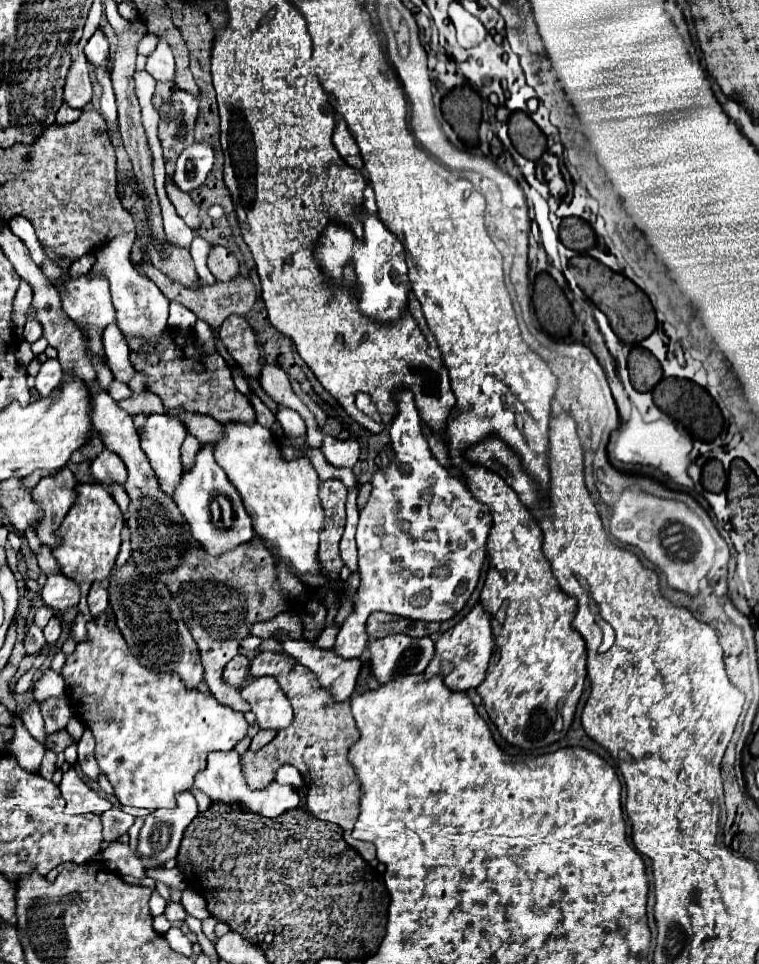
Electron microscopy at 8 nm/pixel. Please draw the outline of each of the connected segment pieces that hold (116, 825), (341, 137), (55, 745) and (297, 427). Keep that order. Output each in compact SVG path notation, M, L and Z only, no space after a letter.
M110 808L108 812L102 814L102 824L104 824L104 840L112 842L128 832L128 828L134 824L134 816L122 812L120 808Z
M338 116L338 124L336 124L336 130L334 130L334 146L336 150L340 152L340 156L352 166L352 168L358 168L362 170L364 164L362 164L362 156L360 156L360 148L354 140L354 136L348 132L348 126L344 122L342 116Z
M60 730L60 732L54 732L54 734L46 736L46 742L44 742L44 746L48 750L56 752L56 754L58 752L64 752L70 744L72 744L72 738L70 738L70 734L66 730Z
M278 406L276 418L278 418L280 426L286 430L286 434L288 434L290 440L306 438L306 424L304 424L304 420L300 418L298 412L294 412L294 410L286 408L286 406Z

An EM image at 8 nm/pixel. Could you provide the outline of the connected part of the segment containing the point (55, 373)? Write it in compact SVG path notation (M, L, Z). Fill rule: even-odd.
M46 360L36 376L36 390L38 394L50 396L52 388L60 388L60 380L62 380L62 368L58 360Z

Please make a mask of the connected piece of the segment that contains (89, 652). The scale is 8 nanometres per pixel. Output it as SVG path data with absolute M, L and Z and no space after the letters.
M108 612L96 616L86 624L88 640L78 642L76 650L66 656L66 664L60 676L66 680L66 692L70 694L74 716L92 730L96 740L96 760L116 790L120 804L138 808L172 808L176 806L176 794L190 790L196 772L206 768L206 756L210 752L228 752L238 740L246 736L248 724L244 714L220 704L212 694L202 694L196 688L186 688L180 676L174 672L156 672L144 668L126 646L116 624Z

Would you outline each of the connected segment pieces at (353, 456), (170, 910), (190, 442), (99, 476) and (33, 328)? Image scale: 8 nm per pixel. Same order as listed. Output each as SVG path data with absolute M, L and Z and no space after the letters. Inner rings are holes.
M324 436L324 446L322 454L332 466L342 466L342 468L354 468L360 456L360 446L356 440L334 440L332 436Z
M168 902L168 908L166 908L164 916L166 916L168 920L172 920L172 922L184 922L186 916L188 916L188 912L184 910L182 902Z
M188 434L186 440L184 440L184 444L182 444L182 450L180 450L180 454L182 454L182 468L192 468L196 452L200 448L202 448L202 444L196 440L196 436Z
M104 448L92 462L90 466L90 474L96 482L100 482L102 486L112 486L112 484L120 484L124 486L126 480L126 468L124 462L120 460L120 456L116 456L112 450Z
M28 320L26 322L26 326L24 326L24 340L26 342L36 342L38 338L42 338L42 326L40 326L40 322L38 320Z

